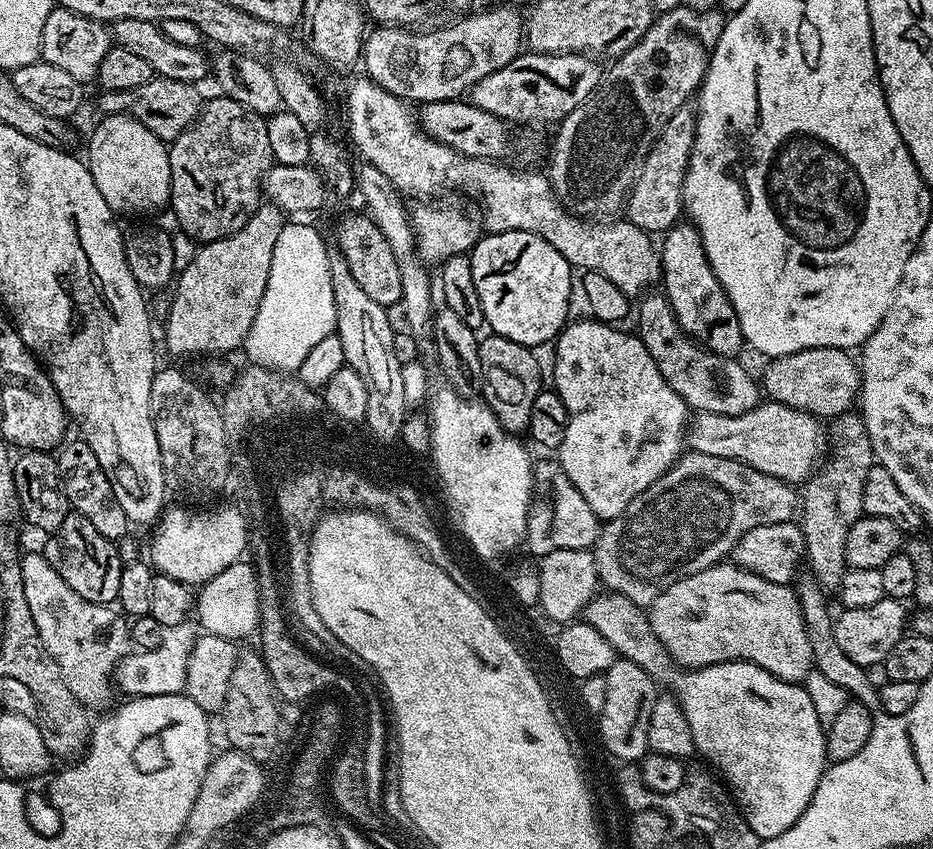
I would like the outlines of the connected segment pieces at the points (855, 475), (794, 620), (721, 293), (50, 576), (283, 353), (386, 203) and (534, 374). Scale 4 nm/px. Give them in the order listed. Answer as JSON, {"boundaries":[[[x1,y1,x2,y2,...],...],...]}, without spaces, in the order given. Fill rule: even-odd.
{"boundaries":[[[849,410,835,417,827,425,826,431,830,441,830,455,803,485,798,523,804,532,806,568,808,564,812,571,809,572,811,579,824,590,836,590,842,582,842,574,849,569,846,562,846,538,850,534,850,526,854,526,854,522,864,515,862,494,866,486,866,474,870,474,874,457,864,418,859,411]],[[721,562,698,574,690,574,674,582,647,609,648,621,665,650,681,668,705,668,711,664,725,664,731,660,745,660,791,684,801,683,813,671,806,622,799,598,787,584,766,582,758,574,748,572,731,562]],[[678,222,663,233,662,240,664,245,661,243,658,248,662,292,668,297,678,326,691,340,714,354,739,357,740,348,745,347,742,326,738,322,738,314,734,314,734,306,722,282,718,282,706,258,700,231,690,222]],[[25,551,20,565,22,586,26,586,26,603,30,606,30,614,34,614,34,626,38,626,43,645,62,670,66,685,83,705,97,704,107,709,113,703,116,665,130,651,129,621,115,607,90,602,82,598,82,594,74,594,74,590,62,582,58,570,54,570,39,551]],[[285,223,278,234,278,242,274,242,274,258,270,262,270,278,266,278,266,290,262,294,262,302,258,306,258,314,254,314,254,322,248,331,248,337,244,339,242,352,245,352,251,363,260,367,276,369,279,372,291,373,293,370,299,369,300,364,306,358,306,354,310,354,310,350,314,350,314,346,318,346,318,342,322,342,322,338,333,335,336,331,336,303,334,302,334,290,330,286,330,262,328,261,329,245,324,244,324,240,320,237,320,232,316,228,311,228,308,224,292,224]],[[361,163,361,168,354,176,354,184,358,189,358,196,364,199,367,215,386,234,386,242,390,242,390,250,394,250,394,258,398,262,398,274,402,274,402,309,404,308,404,320,413,333,427,329,433,319,434,303,432,304,432,292,434,296,434,280,424,273,425,265,418,259,414,251,414,229,410,219,409,209,404,209,405,199,397,192,395,186,373,164]],[[495,334,479,341,478,356,481,358,481,378,483,403,496,415,498,422,507,432,513,434,527,433,530,422,530,410,534,406,534,398,541,392,540,364,536,361,537,353,518,342,510,342,510,338,502,338]]]}

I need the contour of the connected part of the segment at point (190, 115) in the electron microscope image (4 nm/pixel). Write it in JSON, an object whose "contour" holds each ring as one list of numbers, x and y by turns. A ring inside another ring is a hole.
{"contour":[[153,78,142,86,131,88,131,90,122,90,121,92,101,91,99,93,100,112,114,115,127,113,146,129,152,131,158,139,163,142,171,142,178,138,178,134,182,134,182,130,189,128,200,115,202,107,200,90,195,84]]}

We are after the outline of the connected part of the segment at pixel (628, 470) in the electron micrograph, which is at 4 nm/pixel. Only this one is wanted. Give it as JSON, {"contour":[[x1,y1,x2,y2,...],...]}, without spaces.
{"contour":[[591,318,575,320,565,324,554,341,556,357,552,360,551,387,568,407,569,415,566,438,562,438,560,443,558,459,562,470,566,470,566,478,570,478,570,482,574,482,574,486,578,486,578,494,582,494,582,498,586,498,590,510,594,510,597,521,607,522,623,516,626,506,630,506,630,502,634,502,634,498,638,498,638,494,642,494,642,490,646,490,655,480,662,478,662,474,666,474,668,467,685,451,690,409,688,403,682,398,678,398,678,394,674,394,674,390,670,390,670,386,666,386,666,378,662,378,662,374,658,374,658,366,654,366,654,358,650,358,650,350,646,350,639,335,633,334,631,331,629,331,630,333,619,332,621,330,619,327,601,324,600,321]]}

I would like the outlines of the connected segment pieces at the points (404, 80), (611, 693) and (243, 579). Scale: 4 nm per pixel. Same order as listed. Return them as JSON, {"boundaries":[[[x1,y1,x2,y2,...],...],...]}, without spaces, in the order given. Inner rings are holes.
{"boundaries":[[[503,6,465,14,445,24,448,24,445,28,433,27,431,30,413,30,408,26,373,27,373,32,371,29,367,33,362,53,362,68,368,71,365,72,367,79,405,102,416,100,417,105,459,100,465,94,471,93,473,86,482,82,486,74,502,70,502,66,506,66,513,58,521,55,522,45,526,40,521,13,519,16,514,9]],[[618,658,603,675,606,682,606,706,598,713,600,740,604,748,620,762,639,762,648,755,650,713,658,695,657,681,632,660]],[[239,560,199,587,194,600,194,614,199,627,207,634,233,642,252,635,259,629,260,595,255,567]]]}

